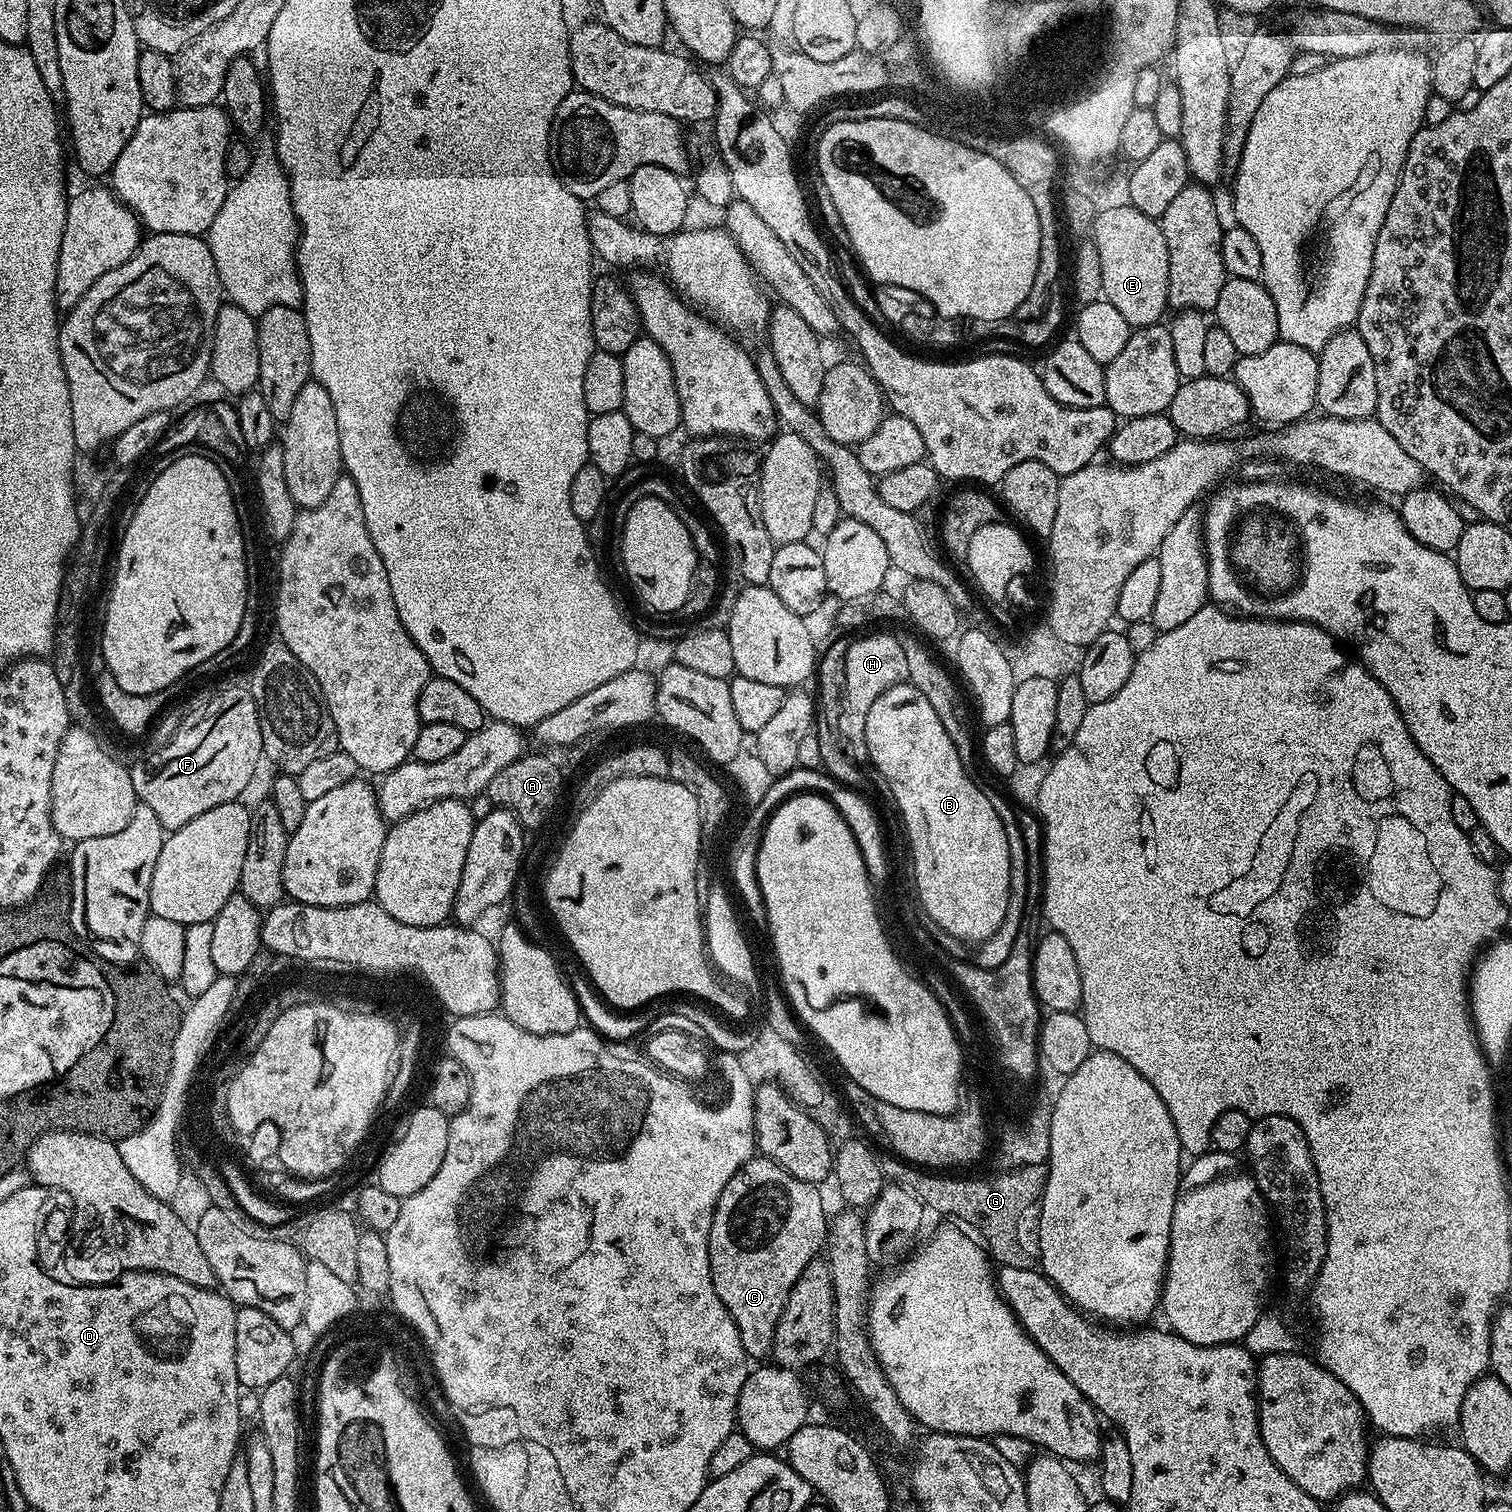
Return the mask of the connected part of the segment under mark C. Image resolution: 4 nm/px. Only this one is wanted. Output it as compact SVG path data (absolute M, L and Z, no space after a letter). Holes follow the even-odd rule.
M760 1158L745 1164L741 1171L732 1175L722 1194L718 1194L708 1243L710 1274L714 1278L714 1290L718 1290L722 1306L726 1306L730 1318L734 1318L738 1338L742 1338L742 1346L753 1361L763 1361L760 1360L763 1356L771 1357L772 1345L776 1343L776 1327L792 1287L798 1282L802 1270L806 1270L808 1263L817 1259L825 1247L830 1216L824 1213L820 1191L817 1185L794 1178L773 1160ZM740 1188L757 1188L756 1196L760 1200L740 1200Z

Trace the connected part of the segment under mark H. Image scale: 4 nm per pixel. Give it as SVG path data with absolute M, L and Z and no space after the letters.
M876 630L873 636L864 636L868 634L860 634L860 636L851 641L849 649L846 650L845 658L845 684L844 684L844 703L841 706L840 716L840 732L844 739L844 749L848 752L848 756L855 764L861 766L869 763L868 747L866 746L866 718L870 715L870 706L874 706L875 700L886 690L890 690L890 686L898 686L905 683L908 678L908 667L906 666L906 650L902 650L899 639L894 635L887 636L886 633L880 632L884 630Z

